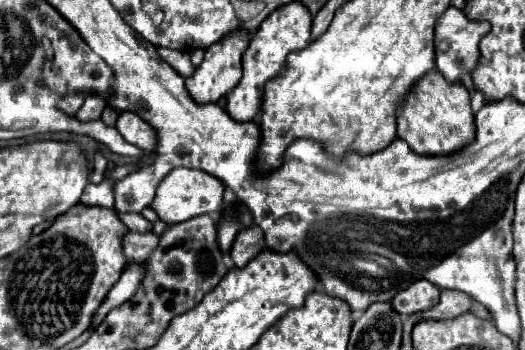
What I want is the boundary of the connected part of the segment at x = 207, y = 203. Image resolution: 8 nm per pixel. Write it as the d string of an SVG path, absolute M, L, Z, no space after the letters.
M174 168L158 186L152 208L158 212L160 220L166 220L168 224L178 224L200 214L220 214L220 210L224 208L224 190L226 186L222 184L222 180L216 180L206 172L190 168Z

